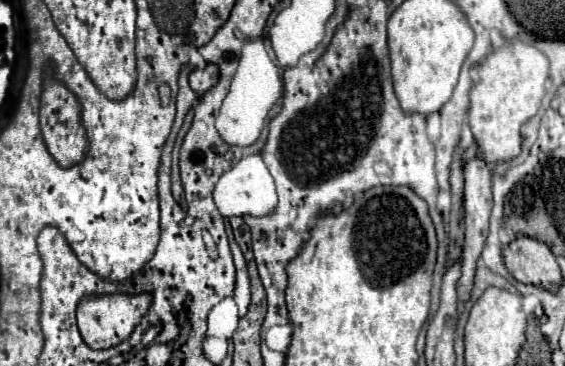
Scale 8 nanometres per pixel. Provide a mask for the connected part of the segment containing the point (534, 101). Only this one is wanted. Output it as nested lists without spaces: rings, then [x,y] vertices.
[[[513,39],[501,49],[493,51],[479,65],[479,83],[471,89],[471,109],[469,109],[469,127],[479,145],[479,157],[495,167],[507,163],[521,153],[523,137],[521,127],[537,115],[545,83],[549,79],[549,61],[535,47]]]

